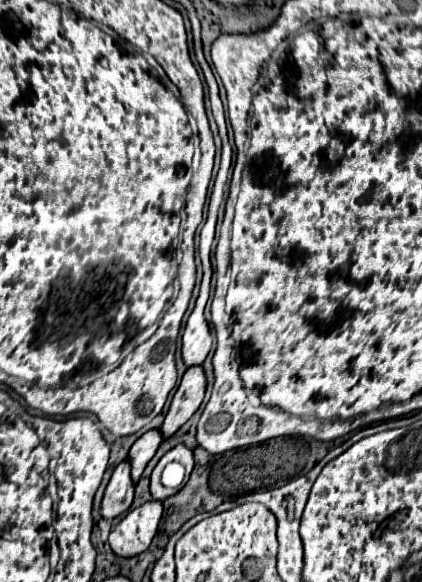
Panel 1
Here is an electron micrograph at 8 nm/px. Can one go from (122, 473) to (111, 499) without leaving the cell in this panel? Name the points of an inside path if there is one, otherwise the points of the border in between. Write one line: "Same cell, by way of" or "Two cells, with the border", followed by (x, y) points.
Same cell, by way of (123, 488)

